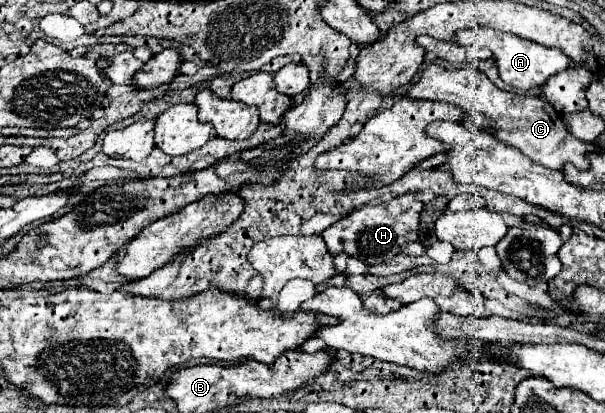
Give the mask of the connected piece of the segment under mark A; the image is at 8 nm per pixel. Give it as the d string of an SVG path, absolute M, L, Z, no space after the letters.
M474 27L474 29L456 31L452 41L460 43L460 45L476 43L478 47L488 47L492 51L492 55L494 55L494 61L498 65L502 81L506 85L512 85L512 87L518 87L518 89L524 89L524 91L530 89L530 87L546 83L548 77L564 71L572 63L560 49L546 49L540 43L534 43L534 41L528 41L528 39L520 39L516 35L502 33L502 31L496 31L496 29L490 29L490 27Z

